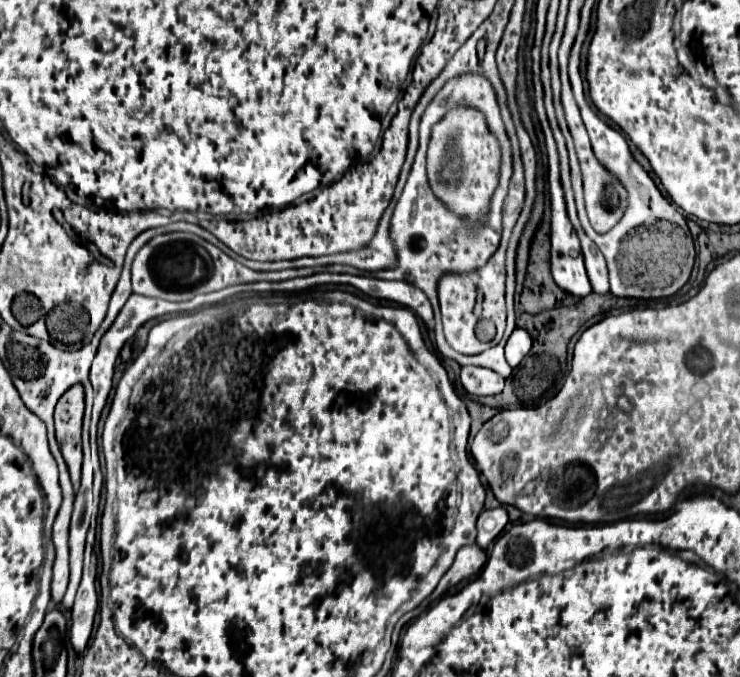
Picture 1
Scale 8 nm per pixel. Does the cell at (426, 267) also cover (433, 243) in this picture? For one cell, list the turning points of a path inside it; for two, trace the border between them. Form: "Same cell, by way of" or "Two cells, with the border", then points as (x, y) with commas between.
Same cell, by way of (422, 262)

